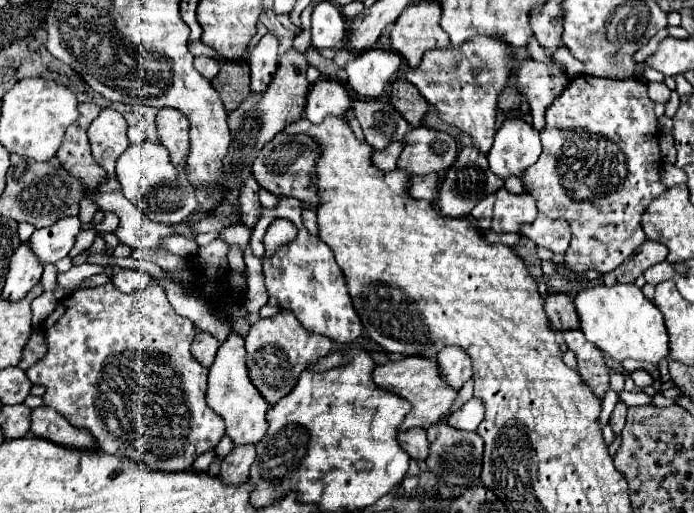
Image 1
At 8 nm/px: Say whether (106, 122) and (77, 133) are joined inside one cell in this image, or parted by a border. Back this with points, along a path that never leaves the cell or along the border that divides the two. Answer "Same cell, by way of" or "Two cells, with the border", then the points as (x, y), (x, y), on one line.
Two cells, with the border (102, 108), (99, 116), (89, 127), (88, 138), (93, 159), (107, 172), (108, 177)

